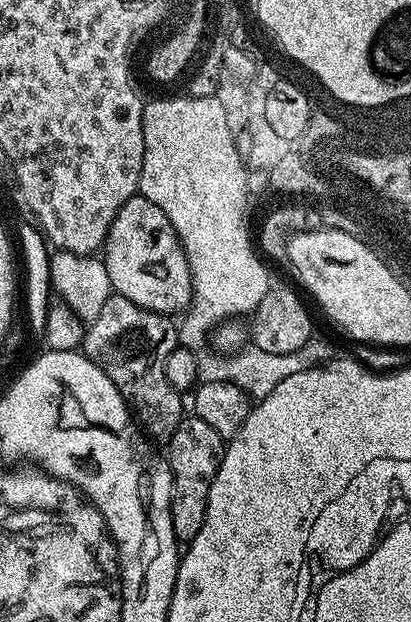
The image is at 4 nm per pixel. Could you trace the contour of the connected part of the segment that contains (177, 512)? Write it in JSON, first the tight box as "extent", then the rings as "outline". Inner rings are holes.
{"extent":[166,418,225,542],"outline":[[[195,418],[181,420],[178,430],[174,430],[167,440],[166,459],[172,471],[172,525],[177,541],[191,542],[198,530],[202,530],[210,486],[214,482],[214,474],[218,474],[225,447],[225,437],[220,436],[214,426],[206,426],[206,422]]]}

